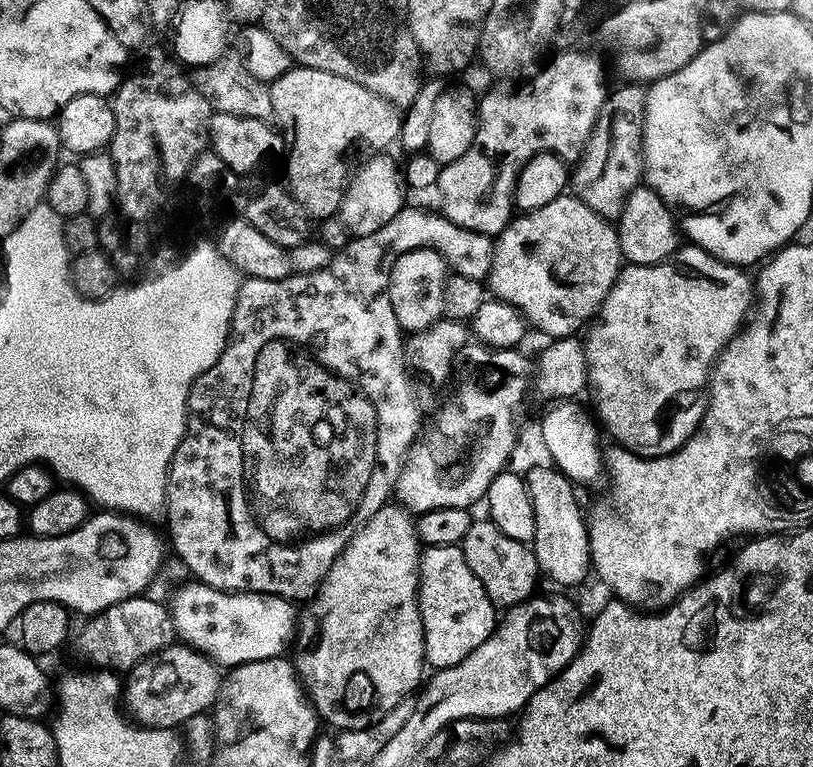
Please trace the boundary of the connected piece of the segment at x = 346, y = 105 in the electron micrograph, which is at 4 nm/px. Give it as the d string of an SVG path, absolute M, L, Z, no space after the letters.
M294 66L290 71L276 79L270 86L271 101L274 107L273 121L281 133L286 158L286 187L288 193L306 210L313 221L340 216L344 211L344 199L352 176L344 158L356 145L370 149L370 152L386 152L392 144L399 141L402 130L403 113L396 105L367 90L361 83L353 82L341 75L328 71Z

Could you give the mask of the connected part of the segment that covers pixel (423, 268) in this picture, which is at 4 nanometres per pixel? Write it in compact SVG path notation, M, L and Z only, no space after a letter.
M434 248L414 250L398 258L390 278L390 302L394 302L394 318L400 325L401 332L425 332L445 319L446 282L449 275L448 263L444 261L442 253Z

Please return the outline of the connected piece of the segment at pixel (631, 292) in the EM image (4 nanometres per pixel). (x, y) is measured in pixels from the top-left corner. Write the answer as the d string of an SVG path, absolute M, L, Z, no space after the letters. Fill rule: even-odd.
M681 247L670 262L663 264L629 263L600 307L600 315L586 332L588 383L590 395L596 399L595 415L603 431L608 431L617 445L645 458L675 454L691 441L692 433L704 421L716 362L728 349L728 344L741 335L743 328L740 327L749 323L757 299L753 277L748 277L743 267L717 266L718 262L706 250L687 247ZM696 268L712 269L707 276ZM671 404L672 432L660 440L660 415Z

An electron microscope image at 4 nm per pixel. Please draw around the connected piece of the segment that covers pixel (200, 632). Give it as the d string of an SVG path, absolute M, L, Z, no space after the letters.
M191 582L173 600L170 600L177 637L190 648L197 648L204 656L225 669L241 668L250 662L279 660L293 643L298 632L298 608L281 596L260 596L256 592L219 592L199 582Z

